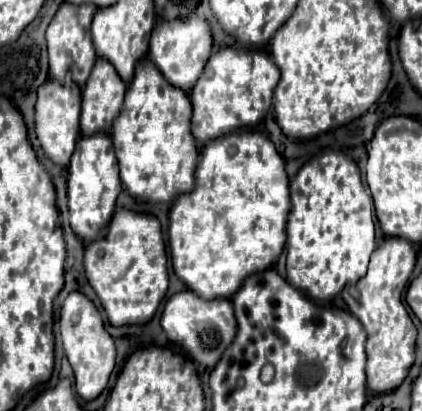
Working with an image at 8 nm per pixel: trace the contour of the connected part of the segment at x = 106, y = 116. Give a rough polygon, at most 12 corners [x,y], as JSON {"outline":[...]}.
{"outline":[[98,57],[82,87],[82,135],[110,133],[126,85]]}

